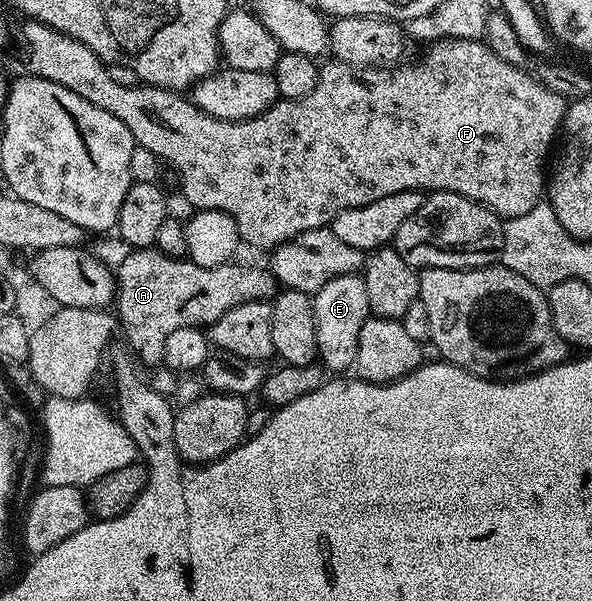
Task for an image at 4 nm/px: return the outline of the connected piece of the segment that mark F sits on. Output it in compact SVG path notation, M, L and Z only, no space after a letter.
M24 19L19 28L19 48L23 51L23 60L27 63L26 71L32 76L40 76L43 80L57 82L65 86L65 90L73 90L85 102L93 102L93 106L101 106L101 110L113 114L133 134L136 145L145 150L153 150L164 165L171 164L173 171L179 175L179 188L183 196L195 210L217 210L229 214L239 231L240 241L244 245L252 244L255 248L273 250L281 242L292 240L297 234L305 234L305 230L325 228L331 219L341 210L349 210L353 206L365 206L369 202L377 202L377 198L389 198L389 194L401 194L405 190L420 191L424 194L432 192L456 192L478 204L486 204L496 216L512 220L521 214L529 214L533 206L537 206L545 196L545 168L543 163L551 152L551 143L556 143L563 127L563 115L567 113L568 101L553 90L543 85L542 80L531 76L523 68L515 68L509 62L501 62L497 54L483 40L448 40L436 39L436 44L423 56L420 64L400 63L389 68L354 68L348 64L330 62L323 64L319 70L317 86L313 86L313 94L300 100L280 99L272 108L259 116L248 120L222 120L213 118L191 103L186 95L170 88L156 88L153 84L140 82L137 86L121 86L109 78L109 70L102 60L89 50L77 38L69 38L49 26L36 20Z

